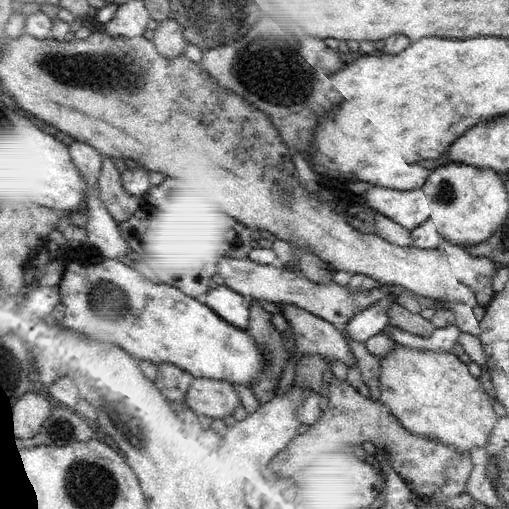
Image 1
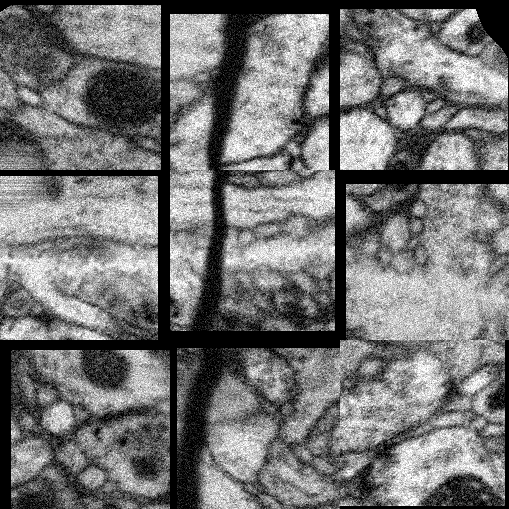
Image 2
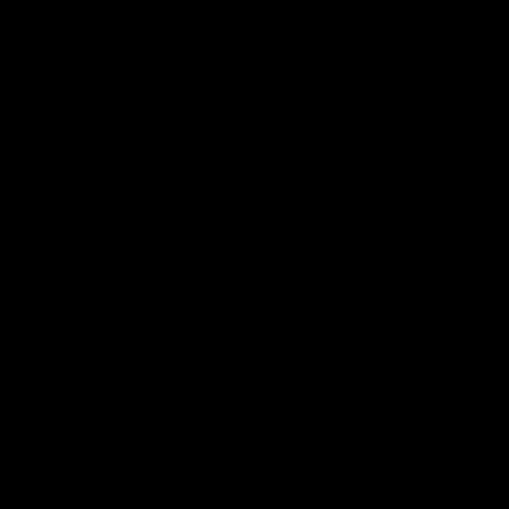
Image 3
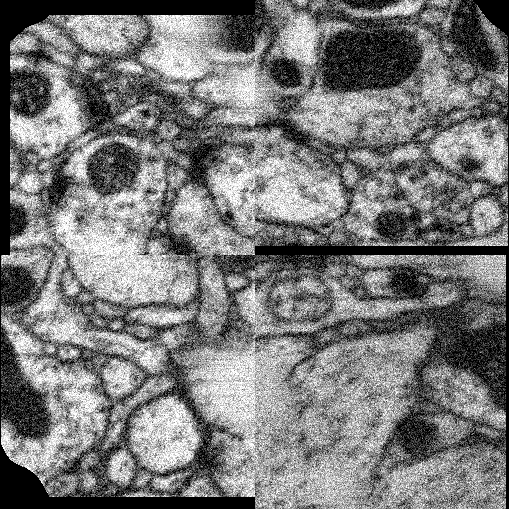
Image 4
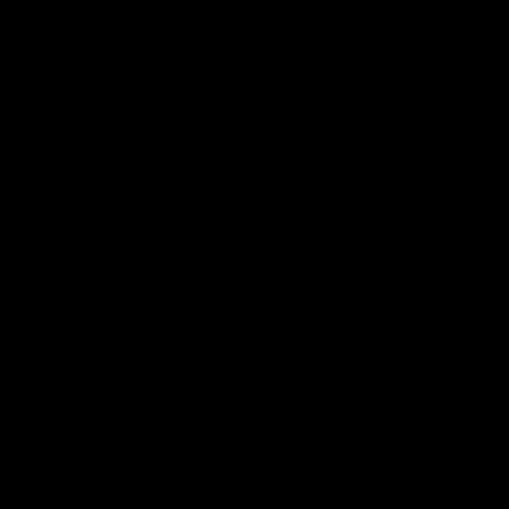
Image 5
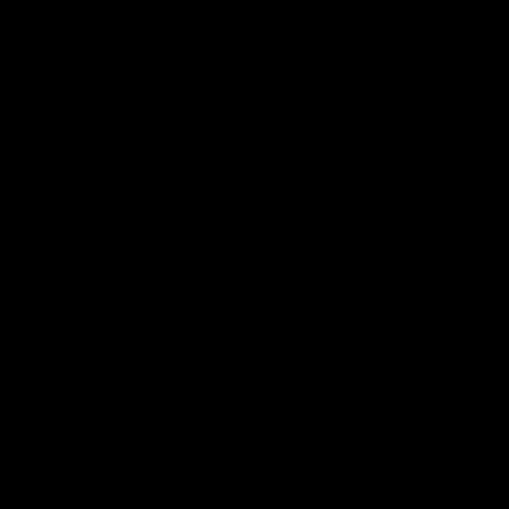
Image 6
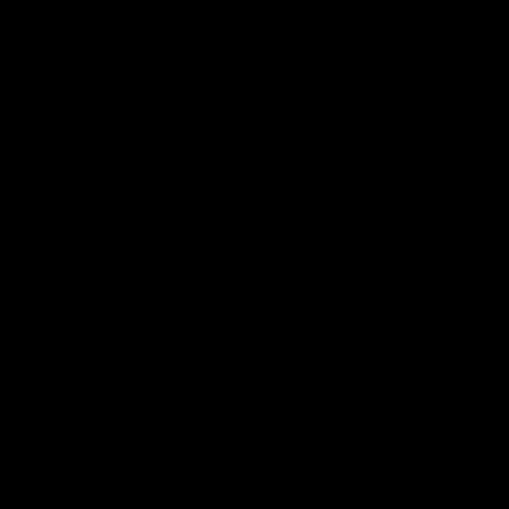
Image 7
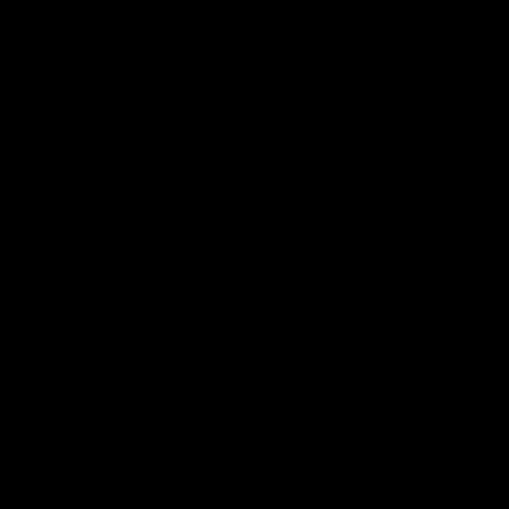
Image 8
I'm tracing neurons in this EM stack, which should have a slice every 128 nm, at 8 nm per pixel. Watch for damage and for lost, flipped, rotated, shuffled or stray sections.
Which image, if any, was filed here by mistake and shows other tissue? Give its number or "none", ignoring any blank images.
none

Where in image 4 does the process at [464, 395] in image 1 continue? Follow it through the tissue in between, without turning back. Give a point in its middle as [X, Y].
[144, 270]

